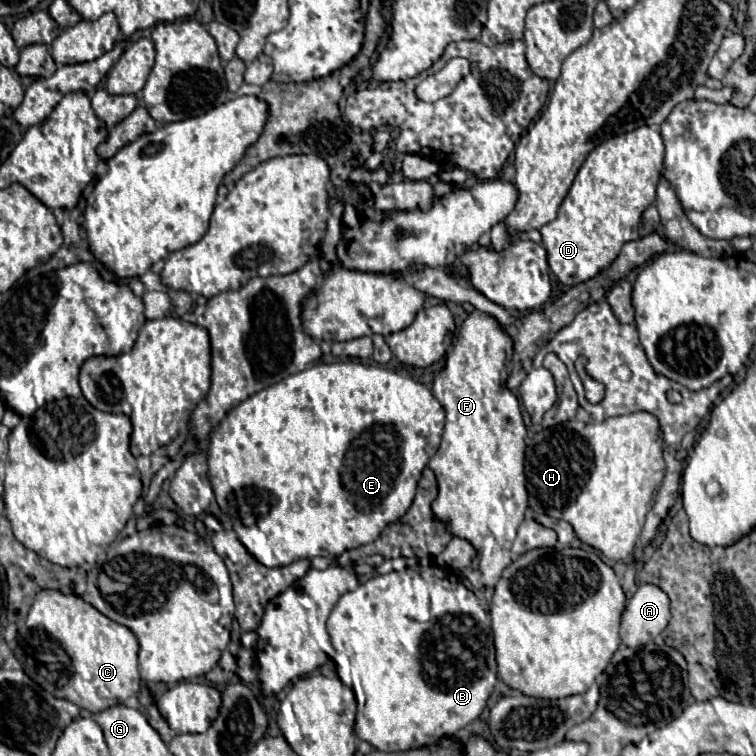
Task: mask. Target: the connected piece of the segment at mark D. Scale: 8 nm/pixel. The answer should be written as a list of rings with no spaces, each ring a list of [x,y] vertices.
[[[646,125],[604,141],[586,157],[566,199],[558,209],[558,217],[540,229],[542,247],[548,253],[548,265],[564,285],[572,287],[592,279],[600,269],[608,267],[618,257],[624,243],[638,239],[640,217],[656,199],[656,183],[662,175],[662,169],[664,169],[662,135],[654,127]]]

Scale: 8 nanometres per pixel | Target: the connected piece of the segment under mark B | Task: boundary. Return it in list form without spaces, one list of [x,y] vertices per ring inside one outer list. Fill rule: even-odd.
[[[416,565],[416,567],[406,567],[402,571],[392,571],[388,575],[378,575],[378,577],[368,579],[356,591],[350,591],[350,593],[340,597],[340,601],[332,609],[332,615],[328,617],[328,633],[330,633],[330,641],[335,649],[333,660],[336,664],[337,674],[340,680],[350,687],[355,694],[357,702],[355,734],[362,741],[368,741],[372,747],[376,747],[380,751],[418,749],[424,745],[432,745],[442,737],[454,735],[458,729],[466,727],[476,717],[480,717],[480,713],[484,711],[488,697],[494,689],[494,683],[498,679],[496,659],[494,659],[492,649],[490,649],[490,645],[494,645],[492,643],[492,629],[490,629],[490,615],[484,611],[484,607],[480,605],[476,595],[472,591],[468,591],[462,585],[462,581],[448,569],[440,569],[440,567],[424,569],[424,567]]]

